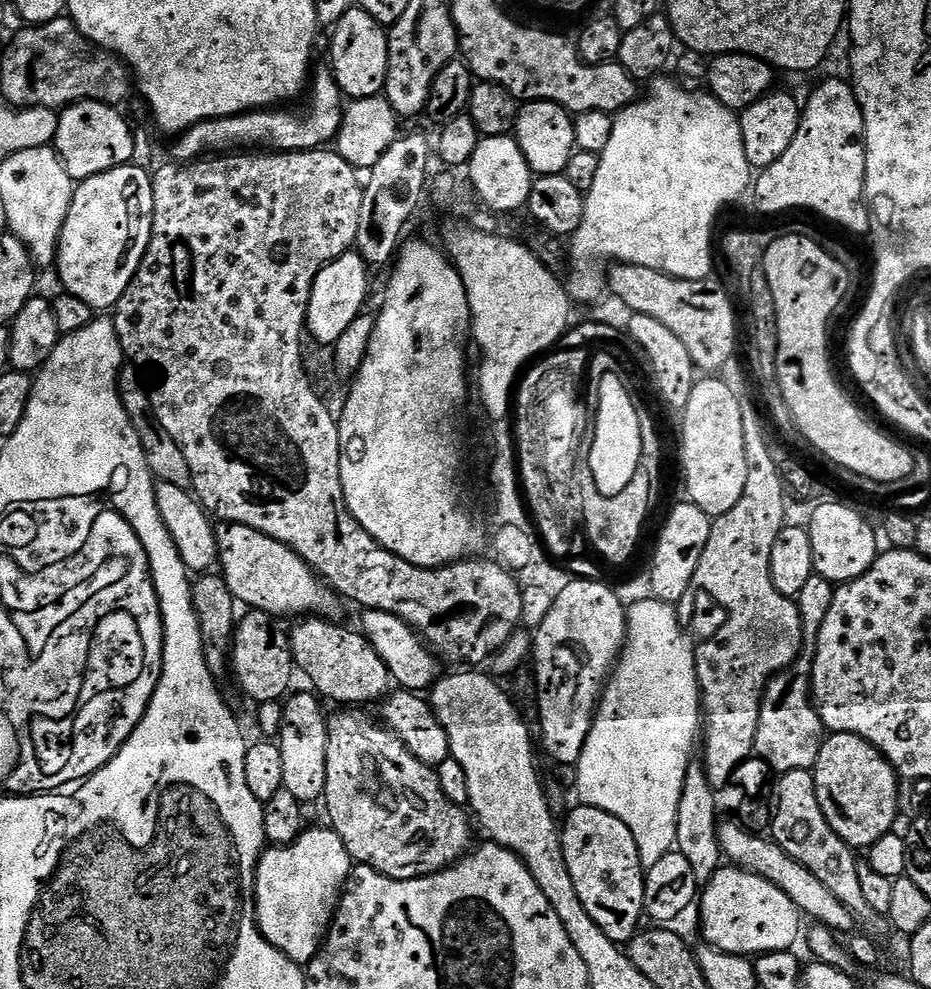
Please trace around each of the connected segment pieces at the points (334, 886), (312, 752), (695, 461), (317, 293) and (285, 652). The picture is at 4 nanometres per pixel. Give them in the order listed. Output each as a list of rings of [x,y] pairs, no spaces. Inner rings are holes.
[[[309,827],[292,844],[269,847],[260,853],[256,867],[256,925],[279,952],[301,966],[308,965],[324,943],[328,928],[332,925],[332,917],[336,914],[336,905],[340,902],[340,893],[344,891],[348,875],[354,867],[353,858],[342,838],[338,838],[331,827],[323,827]]]
[[[311,691],[289,695],[283,701],[284,713],[278,745],[282,754],[282,782],[300,803],[318,802],[326,786],[327,730],[325,705]]]
[[[720,378],[697,379],[690,402],[682,410],[684,429],[680,432],[680,460],[684,463],[687,499],[710,517],[734,510],[746,490],[746,442],[742,434],[741,397]]]
[[[356,250],[342,254],[330,262],[314,278],[314,286],[308,303],[308,322],[306,332],[320,344],[331,346],[342,338],[342,333],[349,328],[350,322],[365,311],[368,300],[368,274],[370,267]]]
[[[249,611],[239,617],[235,627],[235,636],[232,637],[230,653],[230,672],[236,675],[236,684],[254,702],[266,703],[271,700],[280,700],[289,695],[288,687],[292,684],[294,661],[292,659],[292,642],[287,631],[279,628],[277,621],[266,612]]]

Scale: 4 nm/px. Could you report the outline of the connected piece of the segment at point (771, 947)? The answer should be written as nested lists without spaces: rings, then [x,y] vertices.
[[[722,866],[716,871],[714,878],[710,878],[710,882],[703,885],[698,896],[699,908],[700,928],[704,931],[703,943],[713,944],[718,950],[730,954],[755,958],[762,952],[787,952],[793,947],[792,943],[802,936],[802,914],[794,906],[794,902],[790,902],[790,898],[786,898],[786,894],[782,894],[778,886],[766,882],[766,878],[735,866]]]

